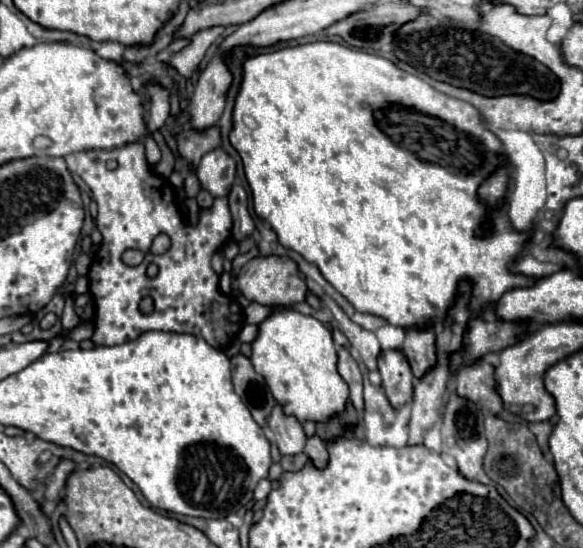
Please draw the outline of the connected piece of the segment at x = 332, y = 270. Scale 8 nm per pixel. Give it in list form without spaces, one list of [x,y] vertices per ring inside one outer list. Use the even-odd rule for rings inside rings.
[[[316,41],[260,53],[248,57],[242,65],[242,71],[244,75],[232,111],[230,143],[242,157],[244,173],[252,189],[254,213],[270,223],[286,249],[292,249],[300,253],[308,263],[314,263],[324,279],[358,311],[384,317],[388,323],[408,329],[428,321],[442,321],[450,305],[454,305],[454,289],[462,277],[474,277],[474,301],[470,301],[472,311],[480,309],[486,301],[498,301],[504,291],[510,291],[514,287],[528,287],[534,283],[534,279],[514,275],[508,269],[508,263],[512,263],[514,257],[522,251],[528,233],[514,233],[514,229],[510,229],[510,223],[506,221],[506,209],[502,209],[502,217],[498,217],[498,229],[494,229],[494,237],[486,237],[486,241],[478,241],[478,237],[474,237],[474,229],[478,229],[478,217],[482,217],[482,205],[474,201],[474,193],[482,183],[482,177],[486,177],[486,171],[490,173],[490,169],[494,169],[494,153],[502,149],[502,143],[484,127],[482,117],[478,117],[478,111],[470,103],[436,91],[422,79],[398,69],[384,57],[350,49],[334,41]]]

